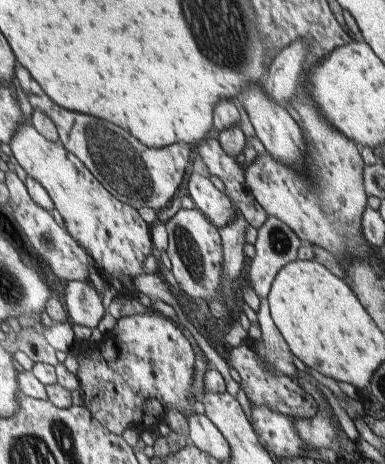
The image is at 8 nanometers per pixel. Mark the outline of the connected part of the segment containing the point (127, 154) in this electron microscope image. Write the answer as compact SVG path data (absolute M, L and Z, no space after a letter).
M20 63L16 64L16 77L33 109L41 111L53 121L62 146L79 157L112 196L137 210L143 207L155 209L159 213L165 210L173 194L179 190L189 166L191 152L186 143L159 149L148 148L119 125L57 105Z

